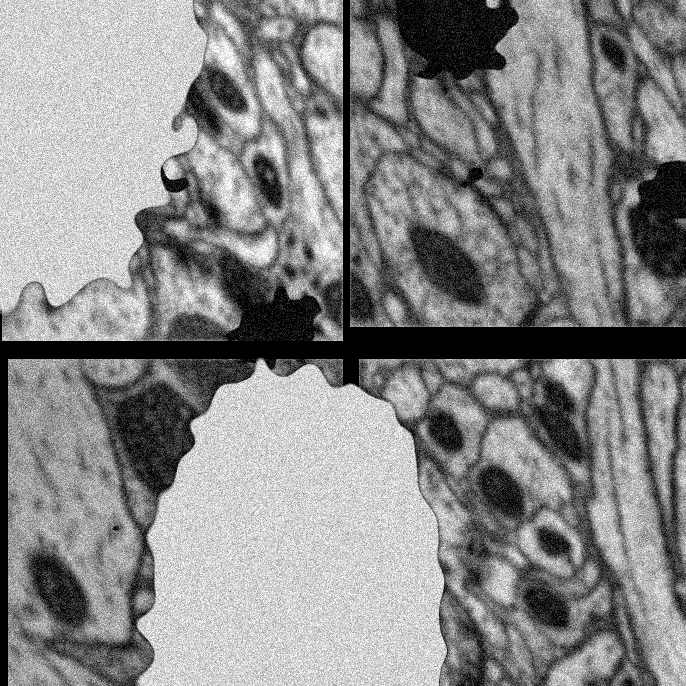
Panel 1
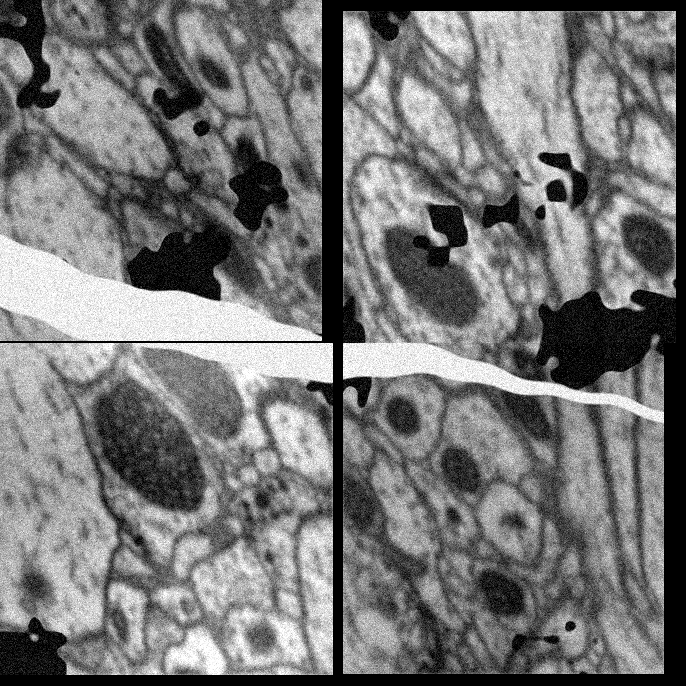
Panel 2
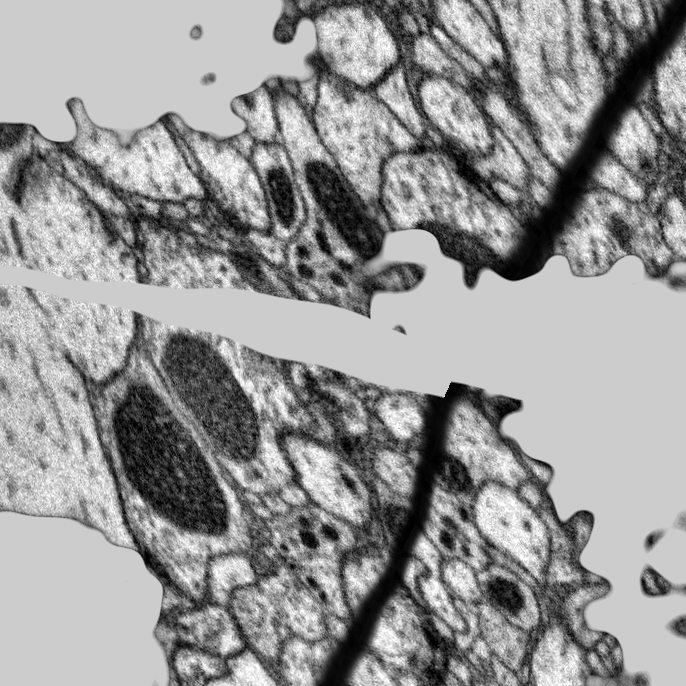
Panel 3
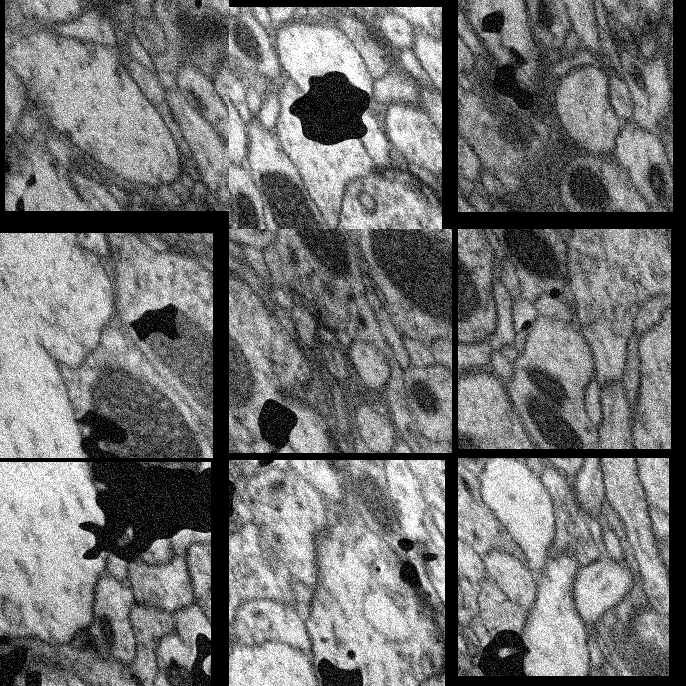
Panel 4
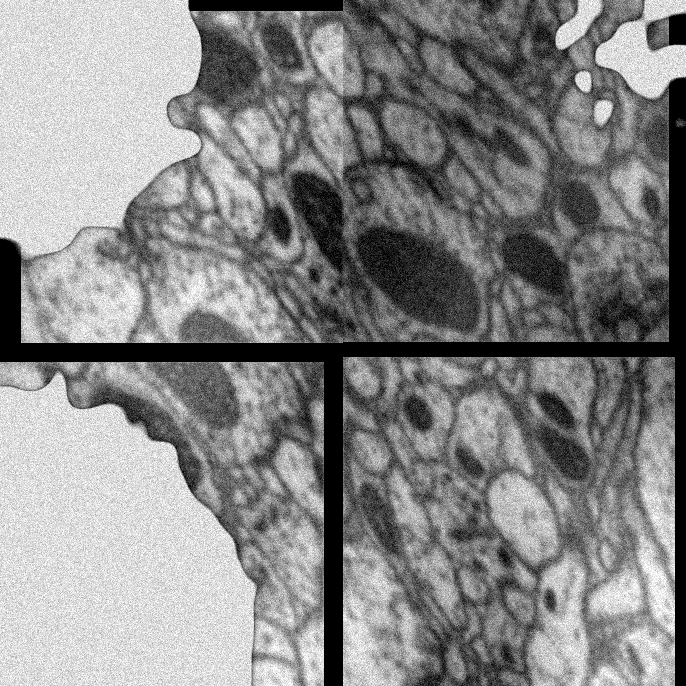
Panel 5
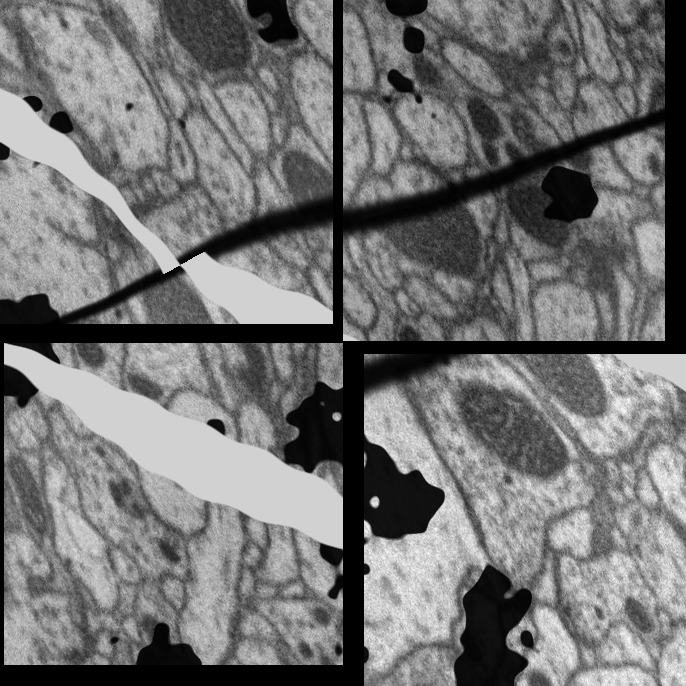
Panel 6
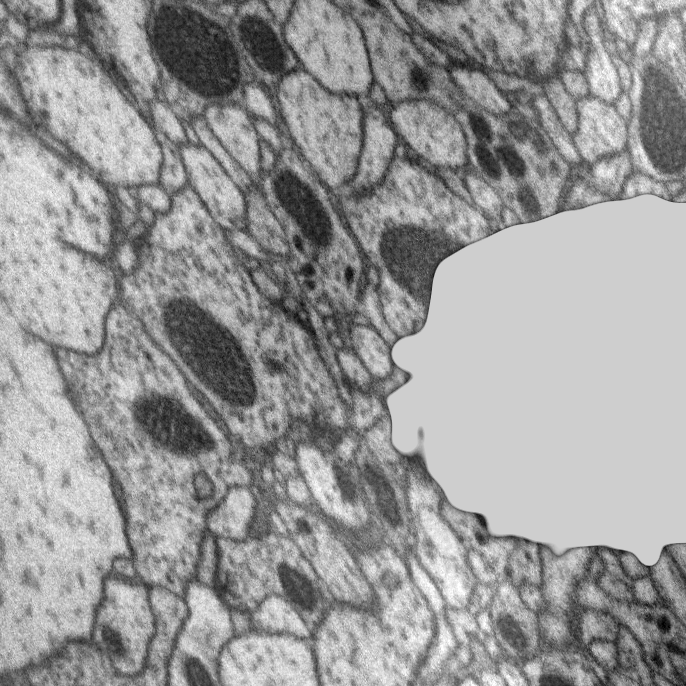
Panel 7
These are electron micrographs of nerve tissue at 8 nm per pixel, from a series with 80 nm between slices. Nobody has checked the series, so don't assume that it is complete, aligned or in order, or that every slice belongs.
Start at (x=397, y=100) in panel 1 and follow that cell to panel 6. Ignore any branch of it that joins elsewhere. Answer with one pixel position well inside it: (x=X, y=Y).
(x=386, y=136)

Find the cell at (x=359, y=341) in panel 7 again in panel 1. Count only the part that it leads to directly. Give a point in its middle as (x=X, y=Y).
(x=406, y=395)

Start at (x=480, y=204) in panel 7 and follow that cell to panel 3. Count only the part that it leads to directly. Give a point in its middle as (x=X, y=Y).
(x=509, y=166)

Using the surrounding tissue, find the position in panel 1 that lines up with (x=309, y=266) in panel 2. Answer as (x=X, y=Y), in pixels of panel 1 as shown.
(x=326, y=291)

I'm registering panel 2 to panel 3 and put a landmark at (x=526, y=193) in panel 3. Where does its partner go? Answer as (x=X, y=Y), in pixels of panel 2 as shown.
(x=481, y=187)

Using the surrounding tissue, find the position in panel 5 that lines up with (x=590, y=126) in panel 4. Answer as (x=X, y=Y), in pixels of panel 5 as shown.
(x=586, y=142)

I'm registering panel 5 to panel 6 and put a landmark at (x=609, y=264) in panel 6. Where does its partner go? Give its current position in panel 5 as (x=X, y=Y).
(x=603, y=307)

